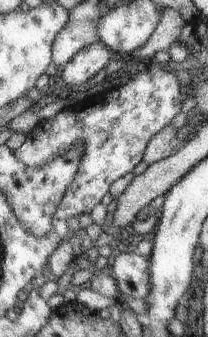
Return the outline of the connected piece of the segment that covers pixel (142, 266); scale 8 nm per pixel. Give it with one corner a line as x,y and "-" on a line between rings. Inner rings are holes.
132,251
116,256
112,275
122,296
146,298
149,294
149,265
147,258

